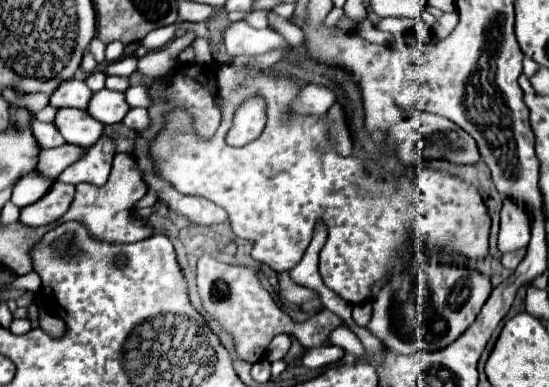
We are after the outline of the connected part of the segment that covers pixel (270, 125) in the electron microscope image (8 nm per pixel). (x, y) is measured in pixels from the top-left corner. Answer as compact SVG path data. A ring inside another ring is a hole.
M221 65L221 67L219 67L219 93L225 97L223 119L221 119L221 125L219 125L217 133L215 133L209 141L199 139L199 137L191 131L191 117L189 117L183 109L175 109L173 113L169 113L169 117L167 117L169 123L167 123L165 131L163 131L163 133L157 137L157 141L153 143L151 153L155 155L155 161L157 161L157 165L159 165L159 171L161 171L159 175L165 177L167 181L171 181L173 187L175 187L179 193L183 193L183 195L201 195L201 197L211 199L213 203L221 205L225 211L229 213L229 221L231 221L233 233L235 233L239 239L253 241L253 251L251 251L251 255L253 255L255 261L273 267L273 271L277 271L277 273L279 273L279 269L293 269L293 267L301 261L301 257L303 257L303 253L305 253L309 241L312 240L315 223L317 223L319 219L323 219L325 225L327 225L329 237L327 237L327 243L323 245L323 249L321 249L319 253L319 275L321 275L323 283L325 283L331 291L335 291L339 297L347 299L347 302L350 304L356 305L369 299L369 295L371 295L371 291L369 291L371 285L375 285L379 279L389 279L389 277L391 277L391 273L393 273L393 269L395 269L395 265L397 265L397 259L399 259L399 261L401 261L401 259L407 261L407 255L416 251L413 245L415 241L423 243L423 249L425 249L427 253L433 253L433 251L435 251L435 253L441 253L441 251L459 251L459 253L463 255L461 261L465 261L465 263L467 263L467 259L481 259L481 257L485 257L485 253L487 253L487 237L489 237L489 227L491 227L491 217L489 217L487 207L485 207L485 203L481 201L477 189L469 187L465 181L461 181L461 179L457 179L457 177L443 175L443 173L439 173L439 171L425 171L425 173L423 173L425 189L419 191L419 189L415 187L417 179L411 179L411 177L399 177L399 179L395 179L395 181L377 181L377 179L369 177L369 175L363 171L359 159L355 159L355 157L341 157L341 155L335 153L333 143L331 143L331 137L329 137L329 133L327 133L327 131L329 131L329 121L325 119L325 115L323 115L323 117L295 117L295 115L291 113L289 103L291 103L291 101L295 99L295 95L299 93L299 87L297 87L293 81L289 81L289 79L277 79L277 77L271 77L271 75L263 73L263 71L253 71L253 69L239 73L239 71L235 71L233 65ZM253 95L259 95L259 97L265 99L265 105L267 105L267 123L265 123L265 129L263 129L263 133L261 133L255 141L251 141L249 145L231 147L231 145L227 145L223 139L225 139L229 127L233 125L233 113L237 111L237 105L241 105L241 101L245 101L245 99L249 99L249 97L253 97ZM367 189L377 189L377 197L369 197Z

